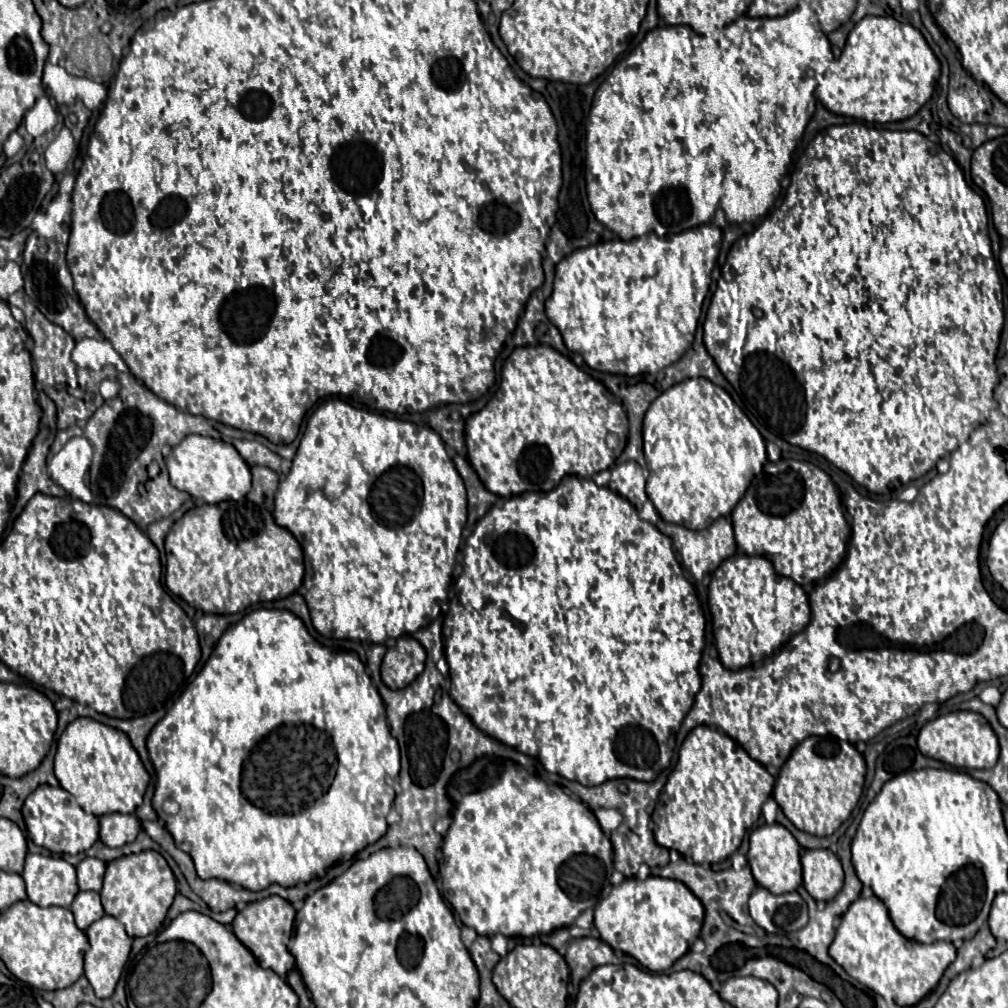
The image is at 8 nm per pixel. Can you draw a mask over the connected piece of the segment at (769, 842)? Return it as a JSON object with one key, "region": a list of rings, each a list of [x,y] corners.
{"region":[[[780,823],[756,827],[750,835],[750,849],[748,849],[748,865],[758,885],[772,893],[790,893],[802,885],[802,865],[800,865],[800,845],[792,837],[792,833],[782,827]]]}

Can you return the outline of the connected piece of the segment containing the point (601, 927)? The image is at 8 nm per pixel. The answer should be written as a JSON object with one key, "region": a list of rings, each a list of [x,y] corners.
{"region":[[[630,877],[612,887],[612,893],[594,909],[594,927],[600,939],[612,949],[632,955],[650,971],[666,971],[698,939],[704,921],[700,899],[680,881],[648,877],[644,881]]]}

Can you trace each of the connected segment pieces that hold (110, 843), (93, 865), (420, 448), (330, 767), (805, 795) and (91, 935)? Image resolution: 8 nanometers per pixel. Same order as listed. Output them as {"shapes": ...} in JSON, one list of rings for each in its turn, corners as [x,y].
{"shapes":[[[[110,813],[100,817],[100,841],[106,847],[122,847],[132,843],[140,831],[140,821],[136,815]]],[[[86,857],[78,863],[78,887],[80,891],[100,891],[106,863],[96,857]]],[[[328,399],[316,407],[306,423],[306,431],[302,435],[300,447],[292,461],[290,473],[280,481],[276,491],[276,509],[274,519],[276,525],[288,529],[300,543],[304,551],[304,583],[302,583],[302,597],[312,615],[314,629],[332,639],[354,639],[354,641],[372,641],[372,643],[386,643],[388,639],[398,639],[402,635],[410,635],[421,627],[426,627],[440,615],[441,604],[448,599],[448,590],[452,584],[452,571],[456,563],[456,553],[462,544],[462,531],[467,521],[468,502],[464,489],[464,481],[458,475],[452,459],[448,457],[440,435],[426,427],[416,425],[402,419],[390,419],[380,413],[370,413],[364,409],[356,409],[340,399]]],[[[254,609],[240,623],[226,629],[220,641],[216,643],[210,659],[202,667],[202,671],[180,695],[180,699],[172,705],[166,717],[154,725],[146,745],[148,745],[150,761],[156,771],[156,791],[152,797],[152,807],[158,813],[158,817],[164,821],[166,829],[172,833],[176,845],[180,845],[180,849],[184,849],[192,857],[198,877],[204,879],[216,877],[250,891],[262,891],[272,883],[278,883],[282,887],[292,887],[296,883],[308,883],[314,877],[324,877],[334,863],[350,861],[356,853],[376,843],[386,833],[388,827],[386,815],[394,801],[392,783],[400,771],[400,753],[398,753],[398,743],[390,735],[386,723],[384,703],[376,687],[372,685],[370,677],[366,675],[366,669],[356,653],[338,655],[328,647],[320,645],[306,631],[304,623],[296,615],[284,609]]],[[[832,735],[808,737],[798,743],[784,761],[776,785],[774,799],[796,829],[816,837],[832,835],[856,807],[864,787],[866,763],[852,743]]],[[[104,915],[102,919],[94,921],[86,929],[86,935],[90,939],[90,949],[84,955],[84,977],[90,981],[96,997],[100,997],[100,999],[112,997],[114,987],[116,987],[116,983],[120,979],[120,973],[122,973],[122,969],[124,969],[124,965],[128,961],[132,939],[126,935],[124,925],[116,917],[110,917],[110,915]]]]}

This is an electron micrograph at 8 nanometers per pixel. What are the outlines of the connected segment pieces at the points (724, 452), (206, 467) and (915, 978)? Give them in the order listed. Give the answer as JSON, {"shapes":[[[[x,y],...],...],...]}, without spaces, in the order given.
{"shapes":[[[[704,377],[686,379],[652,401],[643,419],[642,436],[643,452],[650,471],[646,479],[648,499],[664,521],[684,525],[686,529],[704,529],[718,517],[730,515],[746,493],[750,481],[762,473],[767,462],[765,441],[758,429],[722,387]]],[[[186,437],[166,457],[166,467],[176,489],[190,493],[192,498],[205,504],[218,504],[228,499],[240,501],[250,491],[250,467],[246,461],[240,457],[240,453],[236,453],[236,449],[232,449],[232,445],[212,437]]],[[[870,895],[856,899],[842,915],[836,939],[830,945],[830,955],[850,977],[874,993],[882,995],[884,989],[886,1001],[894,1001],[896,1005],[916,1005],[938,985],[942,973],[954,961],[956,949],[946,941],[920,945],[904,939],[892,925],[886,905],[878,897]]]]}

